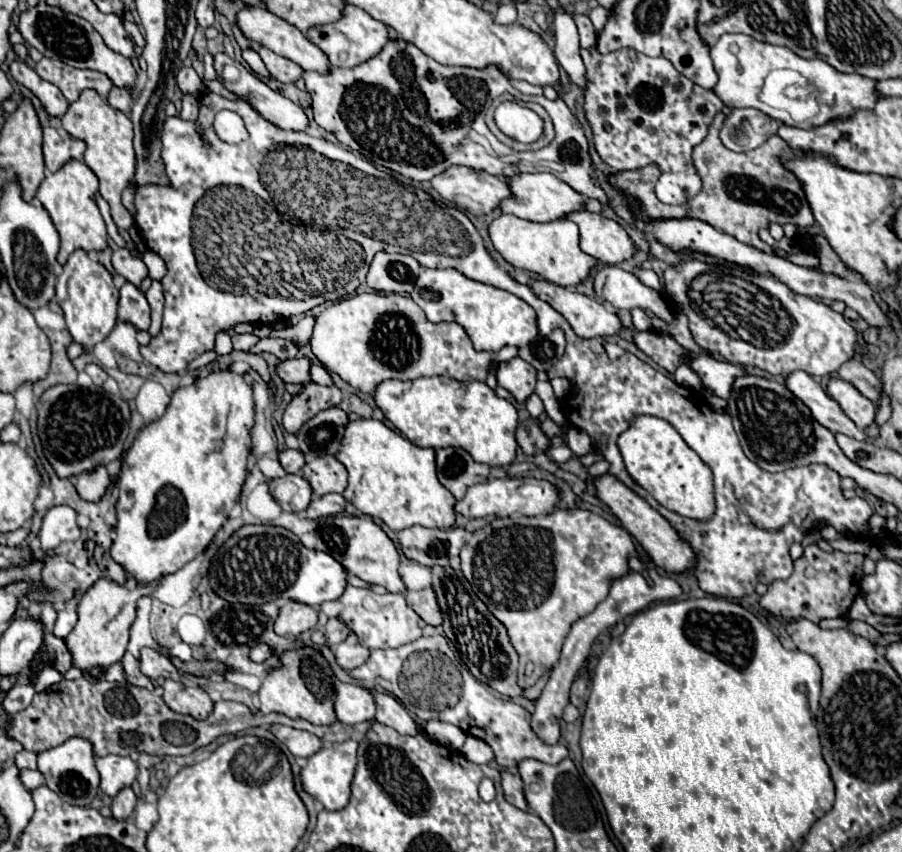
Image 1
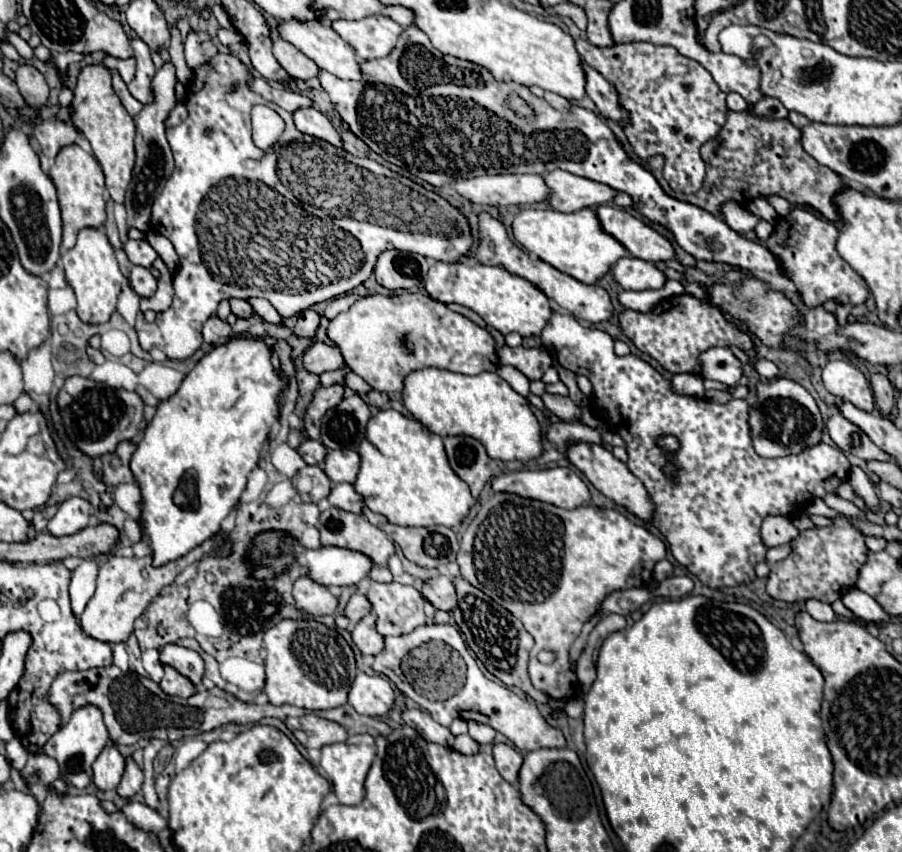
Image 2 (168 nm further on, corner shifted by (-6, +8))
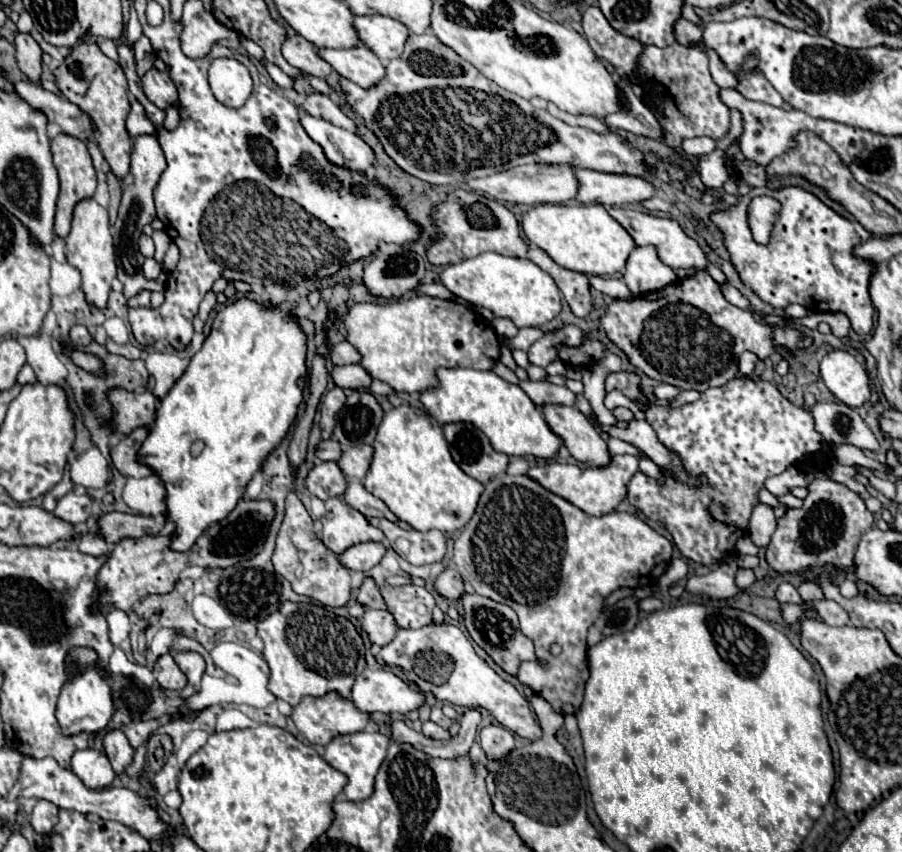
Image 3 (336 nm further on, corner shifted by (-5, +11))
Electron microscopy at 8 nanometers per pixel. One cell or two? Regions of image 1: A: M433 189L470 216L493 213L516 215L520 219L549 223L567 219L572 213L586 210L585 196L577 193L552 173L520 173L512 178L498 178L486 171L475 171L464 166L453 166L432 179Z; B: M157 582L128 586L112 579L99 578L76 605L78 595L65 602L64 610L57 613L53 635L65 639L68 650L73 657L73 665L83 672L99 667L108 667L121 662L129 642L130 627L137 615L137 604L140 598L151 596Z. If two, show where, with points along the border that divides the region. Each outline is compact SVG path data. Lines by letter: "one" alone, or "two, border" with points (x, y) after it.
A: two, border (507, 179), (511, 195), (499, 204), (498, 211)
B: two, border (77, 605), (77, 621), (65, 638)

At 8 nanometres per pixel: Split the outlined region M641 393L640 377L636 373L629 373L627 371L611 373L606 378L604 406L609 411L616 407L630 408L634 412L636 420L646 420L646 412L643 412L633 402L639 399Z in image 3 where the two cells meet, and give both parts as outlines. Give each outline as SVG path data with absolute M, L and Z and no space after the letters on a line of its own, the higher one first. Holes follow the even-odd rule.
M627 371L611 373L606 378L606 393L614 389L623 392L630 400L637 400L642 393L640 377Z
M618 389L610 390L606 393L604 398L604 406L612 411L616 407L625 407L630 408L634 412L634 416L636 420L646 420L646 412L643 412L634 400L630 400L623 392Z

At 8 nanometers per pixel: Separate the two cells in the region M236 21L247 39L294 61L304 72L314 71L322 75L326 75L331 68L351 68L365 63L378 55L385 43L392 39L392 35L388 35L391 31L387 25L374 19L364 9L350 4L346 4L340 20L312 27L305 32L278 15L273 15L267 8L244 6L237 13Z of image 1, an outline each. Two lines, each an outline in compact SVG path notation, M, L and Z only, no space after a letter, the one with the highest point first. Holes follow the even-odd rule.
M346 4L342 18L333 23L312 27L305 31L308 39L320 47L328 57L331 68L351 68L365 63L382 51L385 43L392 39L391 31L382 21L374 19L364 9Z
M244 6L242 11L237 13L236 21L247 39L267 47L267 49L274 51L277 55L294 61L294 63L304 69L304 72L314 71L326 75L326 73L331 71L331 63L329 63L328 57L320 47L317 47L315 43L308 39L305 32L300 31L296 26L292 26L291 23L281 19L278 15L273 15L267 8Z

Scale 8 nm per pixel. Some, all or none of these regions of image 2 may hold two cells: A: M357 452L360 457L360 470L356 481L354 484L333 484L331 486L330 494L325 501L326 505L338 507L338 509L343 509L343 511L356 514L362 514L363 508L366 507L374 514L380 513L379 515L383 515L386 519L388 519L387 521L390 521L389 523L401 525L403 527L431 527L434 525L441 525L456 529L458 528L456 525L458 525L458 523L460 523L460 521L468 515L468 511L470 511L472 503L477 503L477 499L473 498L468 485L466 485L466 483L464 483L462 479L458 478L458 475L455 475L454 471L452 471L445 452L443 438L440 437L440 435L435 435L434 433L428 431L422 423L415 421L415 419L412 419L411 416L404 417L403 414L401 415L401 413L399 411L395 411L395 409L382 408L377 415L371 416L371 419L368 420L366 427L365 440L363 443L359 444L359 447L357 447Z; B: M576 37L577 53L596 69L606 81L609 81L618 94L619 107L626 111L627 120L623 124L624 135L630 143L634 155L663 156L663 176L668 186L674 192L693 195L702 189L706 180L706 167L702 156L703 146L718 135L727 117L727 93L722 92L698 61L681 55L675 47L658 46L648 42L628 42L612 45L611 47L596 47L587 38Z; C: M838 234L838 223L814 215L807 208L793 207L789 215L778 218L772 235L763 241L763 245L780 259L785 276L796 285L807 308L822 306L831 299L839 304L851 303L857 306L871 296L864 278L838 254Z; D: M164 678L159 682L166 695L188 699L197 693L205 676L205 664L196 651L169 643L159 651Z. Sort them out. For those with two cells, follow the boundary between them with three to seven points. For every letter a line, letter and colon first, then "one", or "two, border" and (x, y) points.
A: two, border (353, 484), (353, 488), (363, 498), (365, 506)
B: one
C: one
D: two, border (163, 665), (172, 666), (198, 686)

